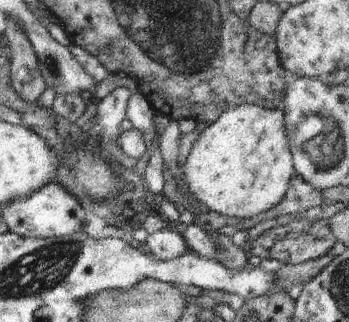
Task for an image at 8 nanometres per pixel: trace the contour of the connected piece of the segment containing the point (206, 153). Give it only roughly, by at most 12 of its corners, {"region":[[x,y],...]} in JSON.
{"region":[[225,110],[194,142],[188,188],[250,219],[296,175],[284,113]]}

